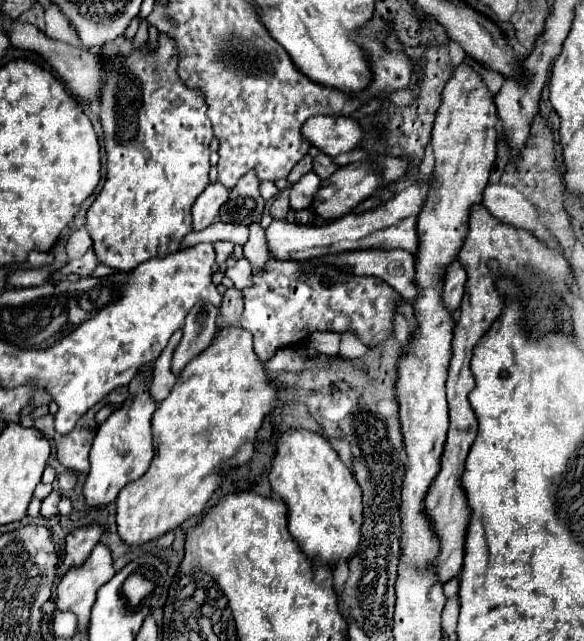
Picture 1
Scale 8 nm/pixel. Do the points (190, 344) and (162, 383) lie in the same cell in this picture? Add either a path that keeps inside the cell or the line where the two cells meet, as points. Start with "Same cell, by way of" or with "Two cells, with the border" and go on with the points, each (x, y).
Two cells, with the border (177, 376), (171, 373), (170, 364), (173, 353), (175, 352), (177, 345), (179, 345), (179, 343), (181, 342), (181, 337), (183, 337), (182, 330)

